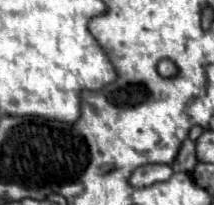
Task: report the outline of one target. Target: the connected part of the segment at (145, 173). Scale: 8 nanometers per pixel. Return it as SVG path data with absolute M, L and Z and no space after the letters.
M155 163L155 165L143 165L143 167L135 169L129 181L131 181L131 185L147 187L147 185L153 185L159 181L167 181L171 175L173 175L173 169L169 165Z

